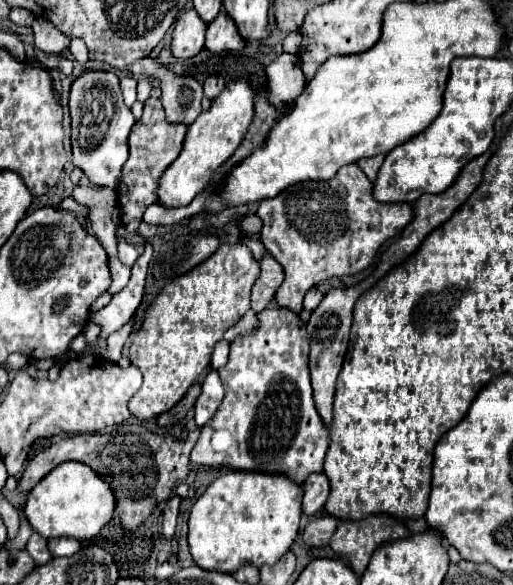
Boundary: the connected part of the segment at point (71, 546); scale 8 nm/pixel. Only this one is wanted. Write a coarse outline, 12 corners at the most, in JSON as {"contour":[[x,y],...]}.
{"contour":[[72,537],[48,539],[52,557],[68,557],[80,549]]}

